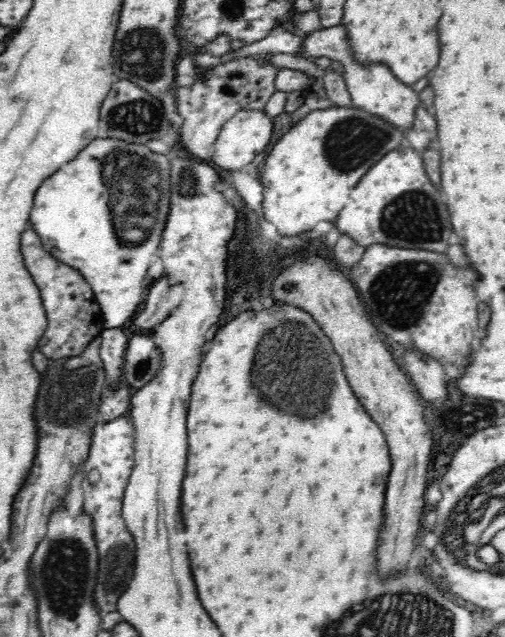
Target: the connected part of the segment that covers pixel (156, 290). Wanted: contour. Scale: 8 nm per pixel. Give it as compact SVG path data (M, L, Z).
M162 276L150 288L145 298L144 309L134 316L134 326L142 330L154 328L166 318L166 314L178 304L178 300L180 300L180 288L170 289L168 277Z

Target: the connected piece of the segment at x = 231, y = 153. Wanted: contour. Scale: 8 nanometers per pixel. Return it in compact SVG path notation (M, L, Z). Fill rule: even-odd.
M244 108L236 112L228 122L224 123L216 142L213 144L212 158L216 165L229 171L252 169L254 158L270 146L274 136L274 120L264 108Z

